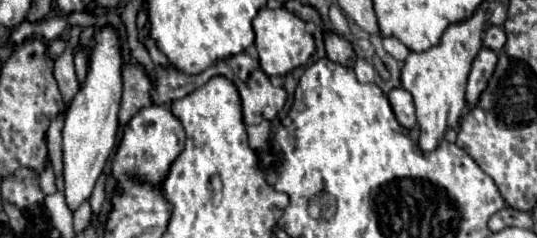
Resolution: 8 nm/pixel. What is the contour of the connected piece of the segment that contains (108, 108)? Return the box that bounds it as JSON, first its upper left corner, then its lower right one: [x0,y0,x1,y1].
[63,27,121,211]

